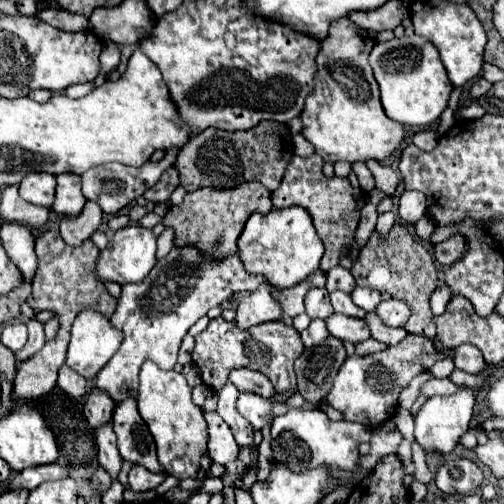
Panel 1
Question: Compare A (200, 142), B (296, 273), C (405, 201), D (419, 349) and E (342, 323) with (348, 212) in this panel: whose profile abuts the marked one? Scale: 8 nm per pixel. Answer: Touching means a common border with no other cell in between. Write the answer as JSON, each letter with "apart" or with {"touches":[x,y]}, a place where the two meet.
{"A":{"touches":[283,173]},"B":{"touches":[312,223]},"C":"apart","D":"apart","E":"apart"}

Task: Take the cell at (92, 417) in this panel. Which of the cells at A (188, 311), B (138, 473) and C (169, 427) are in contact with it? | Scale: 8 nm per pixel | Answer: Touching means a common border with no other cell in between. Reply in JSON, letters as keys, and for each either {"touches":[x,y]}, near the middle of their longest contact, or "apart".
{"A":{"touches":[105,392]},"B":"apart","C":"apart"}

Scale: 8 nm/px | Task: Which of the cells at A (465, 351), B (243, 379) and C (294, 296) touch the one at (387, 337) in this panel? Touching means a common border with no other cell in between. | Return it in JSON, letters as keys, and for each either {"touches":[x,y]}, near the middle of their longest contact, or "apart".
{"A":"apart","B":"apart","C":"apart"}

